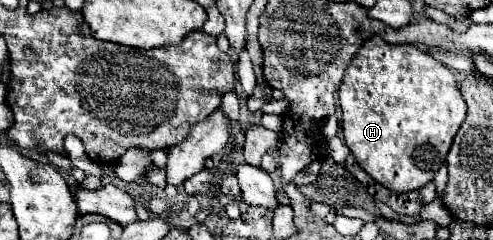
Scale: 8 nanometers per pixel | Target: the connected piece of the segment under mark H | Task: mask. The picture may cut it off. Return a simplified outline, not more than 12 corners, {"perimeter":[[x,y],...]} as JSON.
{"perimeter":[[380,35],[338,93],[374,181],[422,189],[466,103],[452,69]]}

